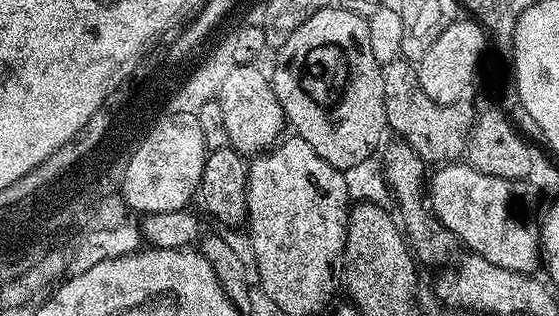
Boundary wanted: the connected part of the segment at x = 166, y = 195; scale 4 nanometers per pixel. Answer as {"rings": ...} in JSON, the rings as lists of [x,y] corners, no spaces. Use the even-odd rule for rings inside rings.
{"rings":[[[168,119],[139,149],[126,174],[127,210],[135,210],[138,215],[171,213],[186,209],[189,201],[195,200],[208,150],[201,128],[185,123],[182,119]]]}

